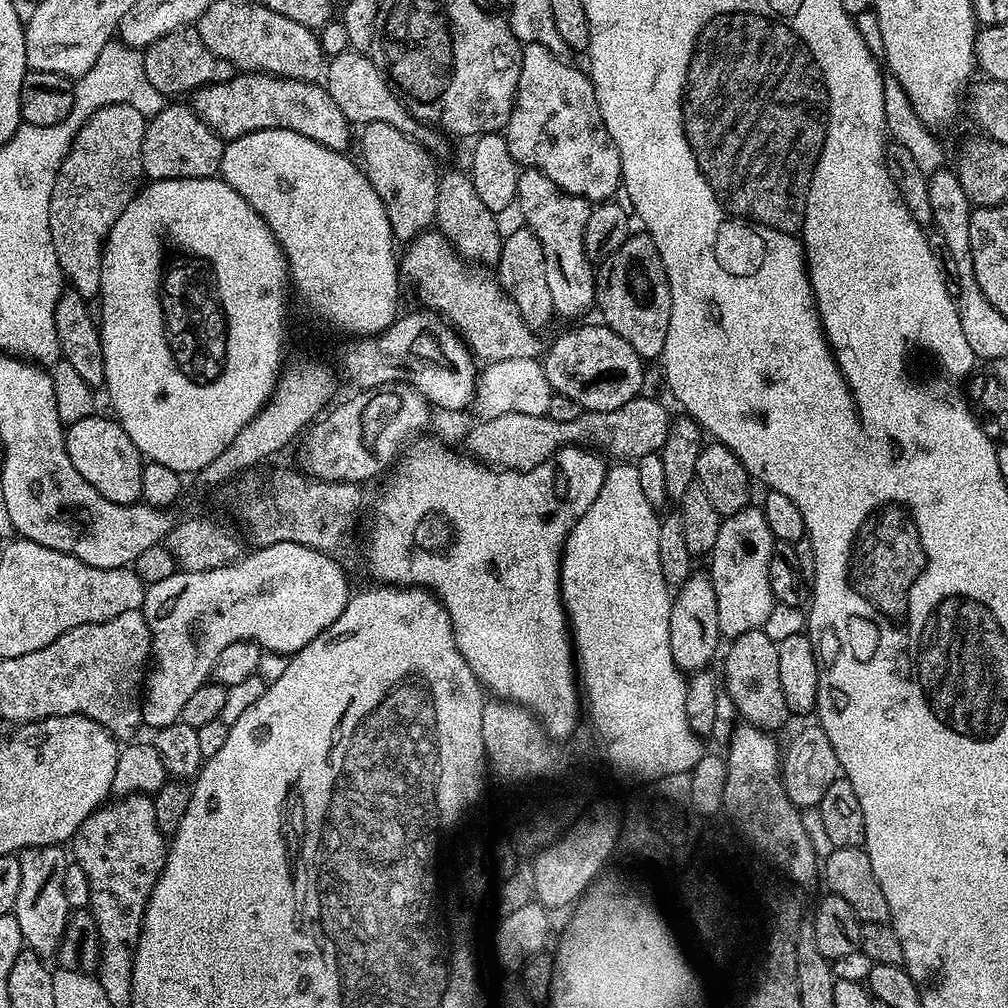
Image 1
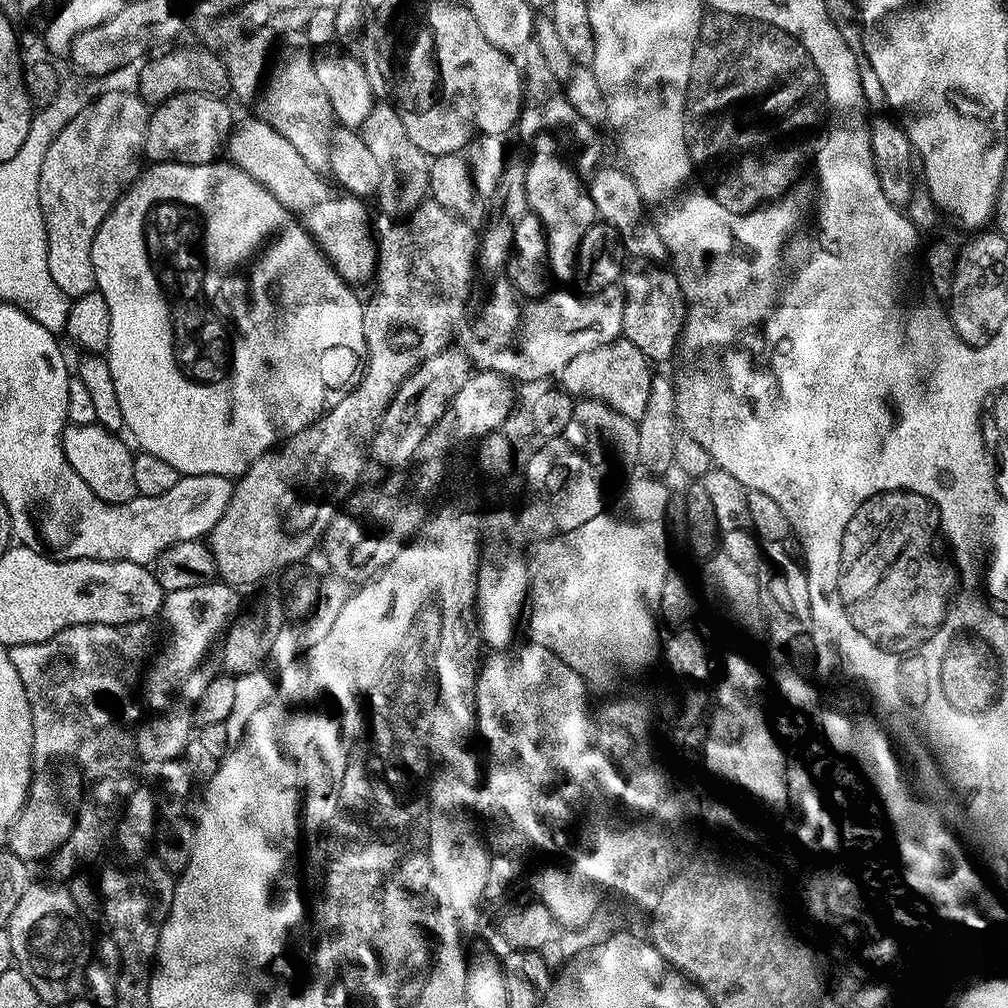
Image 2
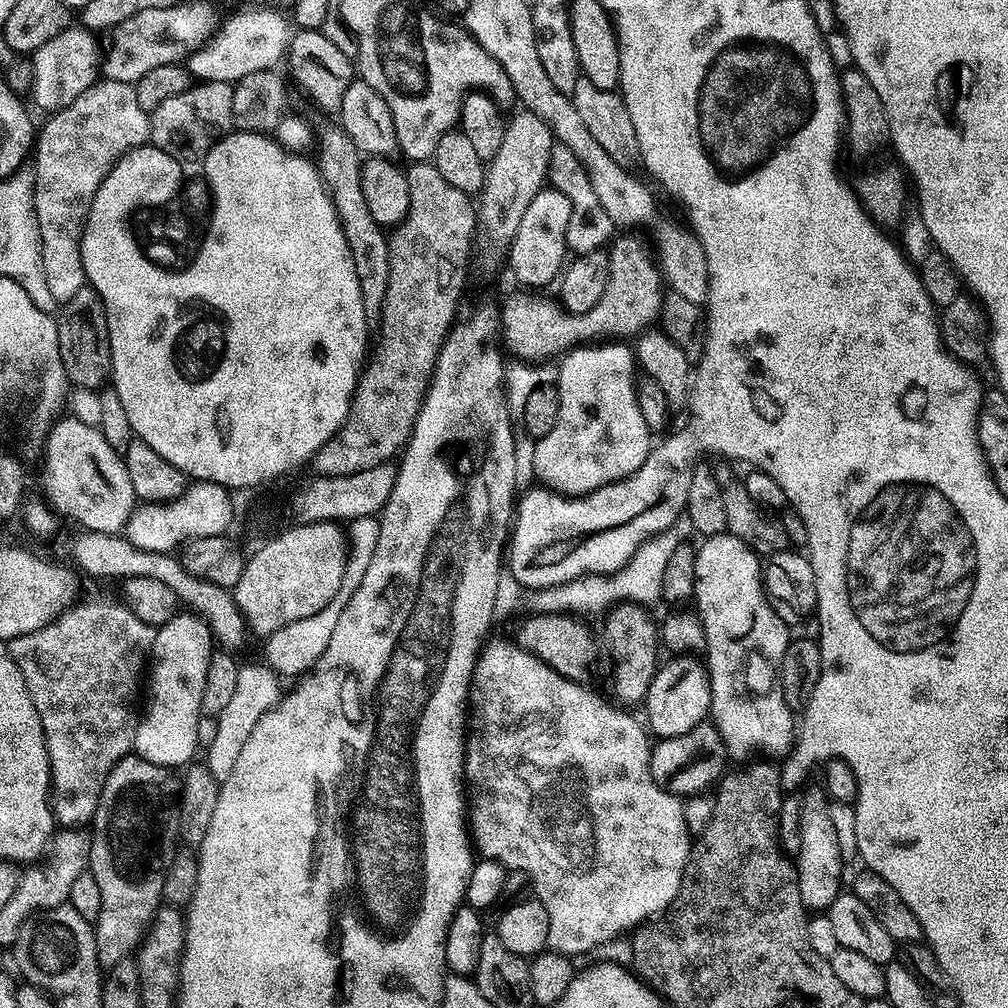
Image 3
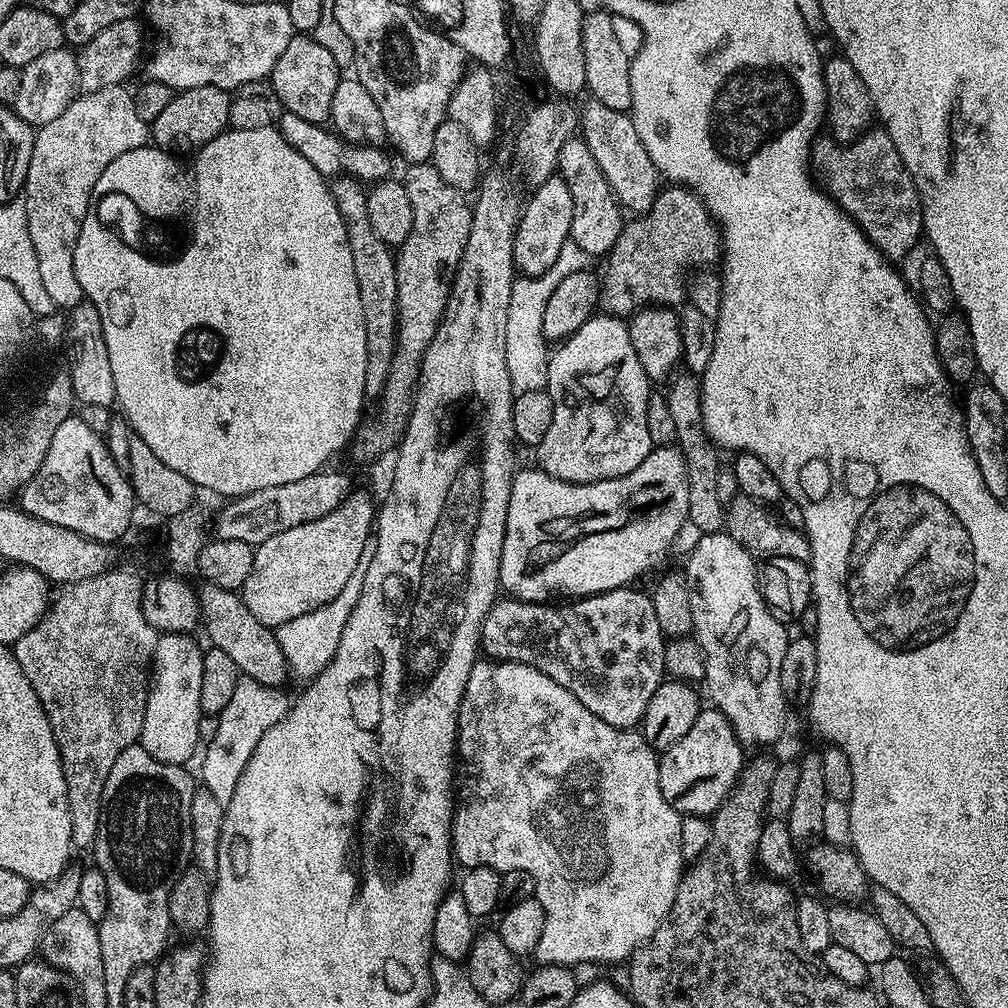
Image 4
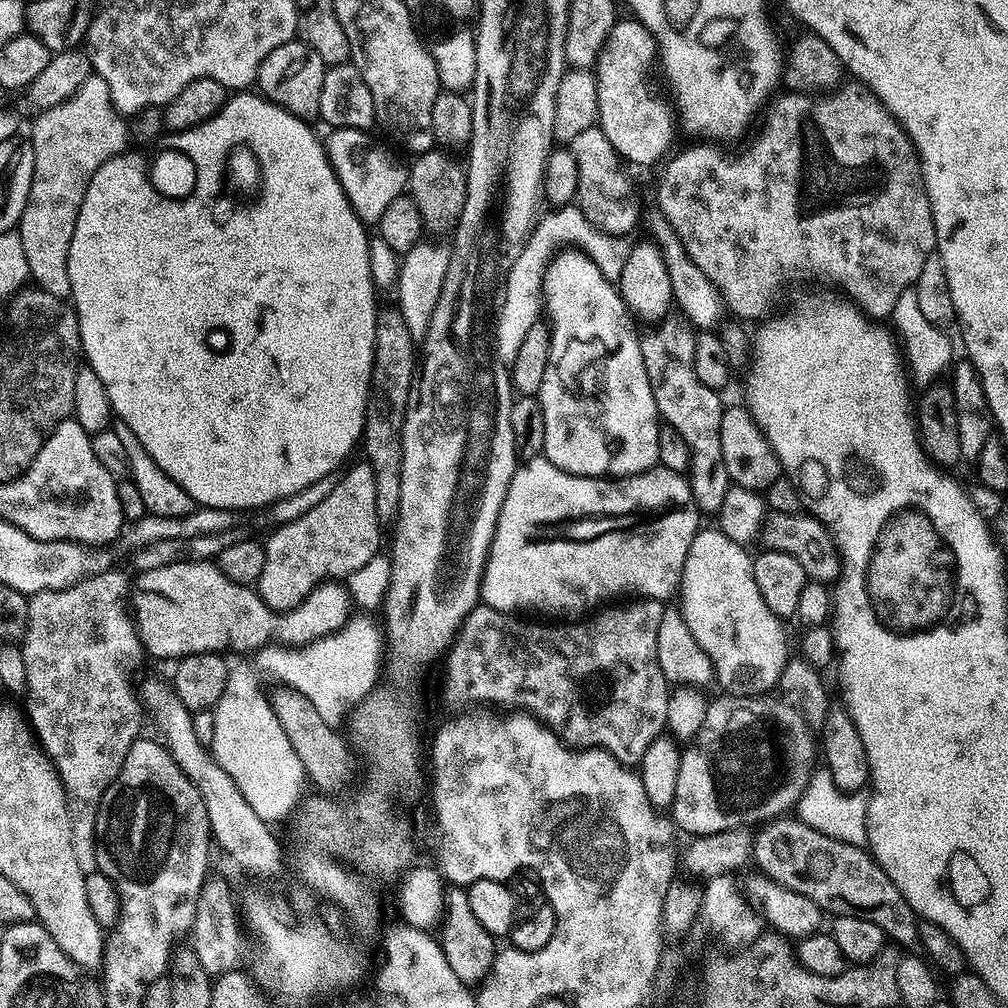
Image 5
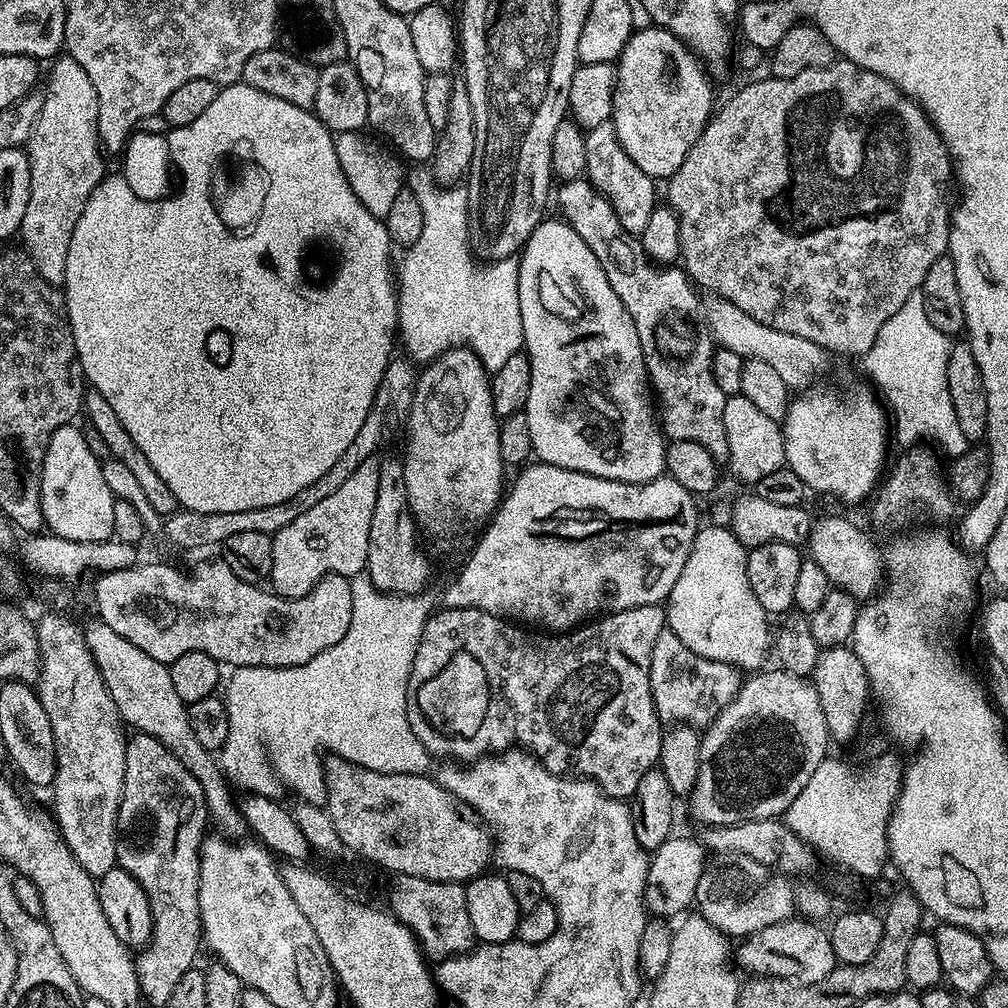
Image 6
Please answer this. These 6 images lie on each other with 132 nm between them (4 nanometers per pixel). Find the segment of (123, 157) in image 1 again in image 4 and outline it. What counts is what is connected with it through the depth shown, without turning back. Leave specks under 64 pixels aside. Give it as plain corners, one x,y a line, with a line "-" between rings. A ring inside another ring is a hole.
115,84
109,88
100,88
97,92
77,95
66,106
66,110
54,118
54,122
46,122
35,129
34,154
30,154
30,166
22,189
22,203
26,210
30,242
34,242
34,254
38,254
38,271
42,283
60,310
70,310
86,300
82,286
78,286
78,274
74,274
74,246
78,242
82,222
92,201
94,182
102,178
102,170
106,170
114,158
145,147
150,140
149,125
138,118
133,93
126,89
127,87

